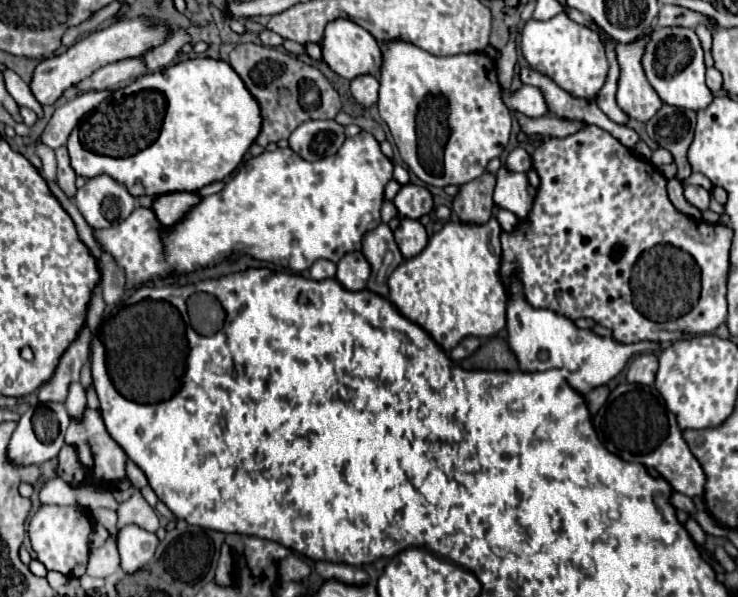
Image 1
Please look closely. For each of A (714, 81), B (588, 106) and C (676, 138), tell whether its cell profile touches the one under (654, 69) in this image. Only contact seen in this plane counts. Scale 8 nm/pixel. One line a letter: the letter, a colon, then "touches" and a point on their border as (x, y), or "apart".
A: touches (710, 90)
B: apart
C: touches (680, 106)

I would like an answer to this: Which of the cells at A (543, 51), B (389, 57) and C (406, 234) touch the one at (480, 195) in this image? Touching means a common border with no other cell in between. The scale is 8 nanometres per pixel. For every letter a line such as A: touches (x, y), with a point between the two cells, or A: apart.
A: apart
B: touches (473, 178)
C: apart

